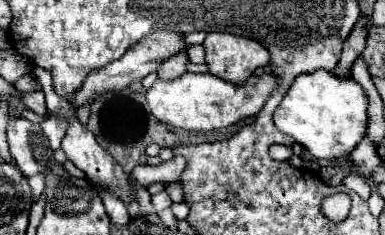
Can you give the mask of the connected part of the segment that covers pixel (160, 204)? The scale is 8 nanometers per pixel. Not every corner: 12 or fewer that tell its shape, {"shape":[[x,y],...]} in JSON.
{"shape":[[166,190],[153,195],[151,200],[157,213],[173,203]]}

